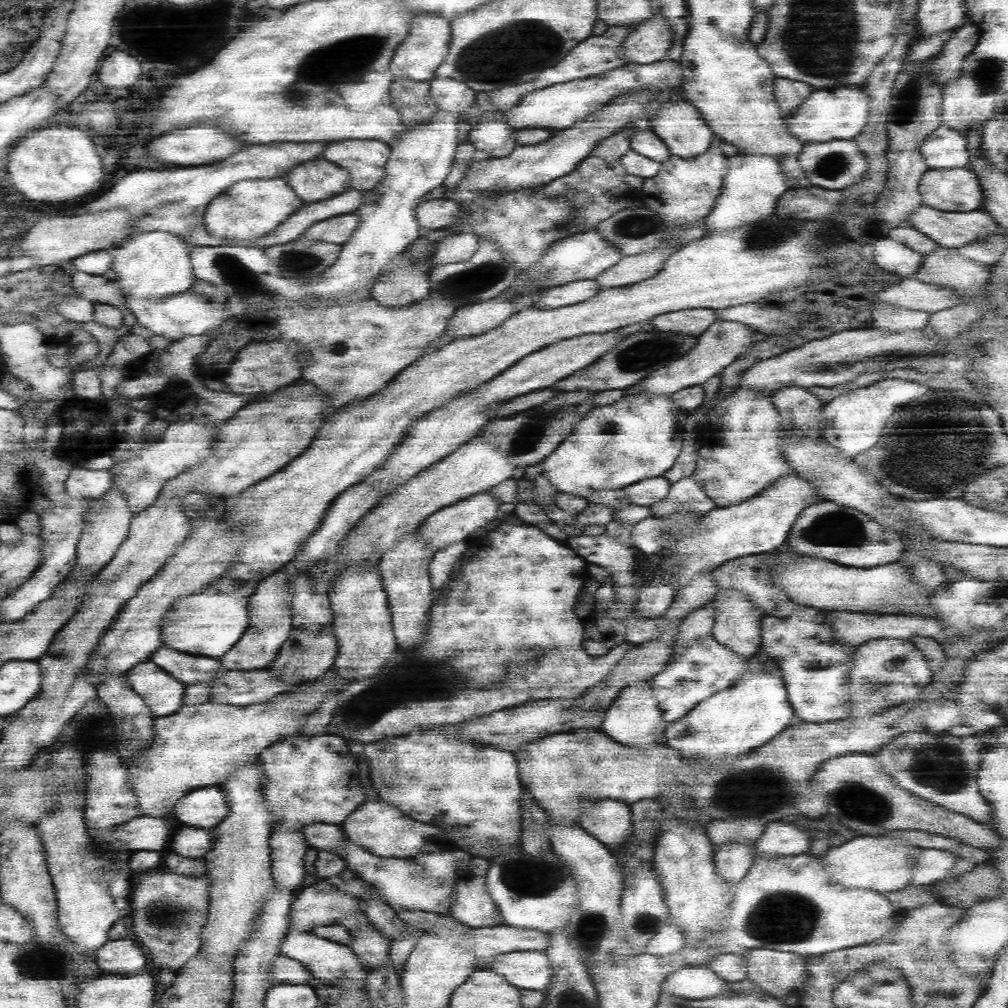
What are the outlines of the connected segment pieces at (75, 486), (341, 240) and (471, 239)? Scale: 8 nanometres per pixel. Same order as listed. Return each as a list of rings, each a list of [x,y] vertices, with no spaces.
[[[74,468],[66,480],[66,494],[72,498],[102,498],[110,490],[110,470],[88,470]]]
[[[342,214],[324,222],[318,222],[310,226],[302,238],[318,240],[318,242],[330,242],[330,244],[346,244],[354,232],[362,226],[362,214]]]
[[[458,232],[442,238],[434,250],[436,252],[432,256],[432,268],[466,262],[478,252],[478,236],[474,232]]]

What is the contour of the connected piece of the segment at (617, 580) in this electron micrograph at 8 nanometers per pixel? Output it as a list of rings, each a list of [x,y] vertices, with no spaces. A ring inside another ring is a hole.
[[[608,534],[600,536],[574,536],[568,538],[568,546],[580,556],[586,558],[610,572],[612,586],[638,586],[634,572],[634,548],[626,538],[612,538]]]

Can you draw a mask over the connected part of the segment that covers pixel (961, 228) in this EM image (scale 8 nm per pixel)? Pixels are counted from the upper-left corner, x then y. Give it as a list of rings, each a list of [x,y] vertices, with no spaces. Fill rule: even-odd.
[[[918,206],[904,220],[918,232],[944,248],[962,248],[986,234],[1000,234],[998,222],[984,210],[978,212],[942,212],[932,206]]]

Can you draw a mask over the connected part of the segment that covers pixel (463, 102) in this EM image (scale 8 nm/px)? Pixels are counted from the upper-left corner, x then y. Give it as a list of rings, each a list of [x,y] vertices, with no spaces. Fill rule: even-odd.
[[[434,78],[430,82],[430,96],[436,100],[438,110],[450,110],[450,112],[462,114],[476,100],[476,94],[478,92],[474,92],[464,82],[458,82],[458,80]]]

